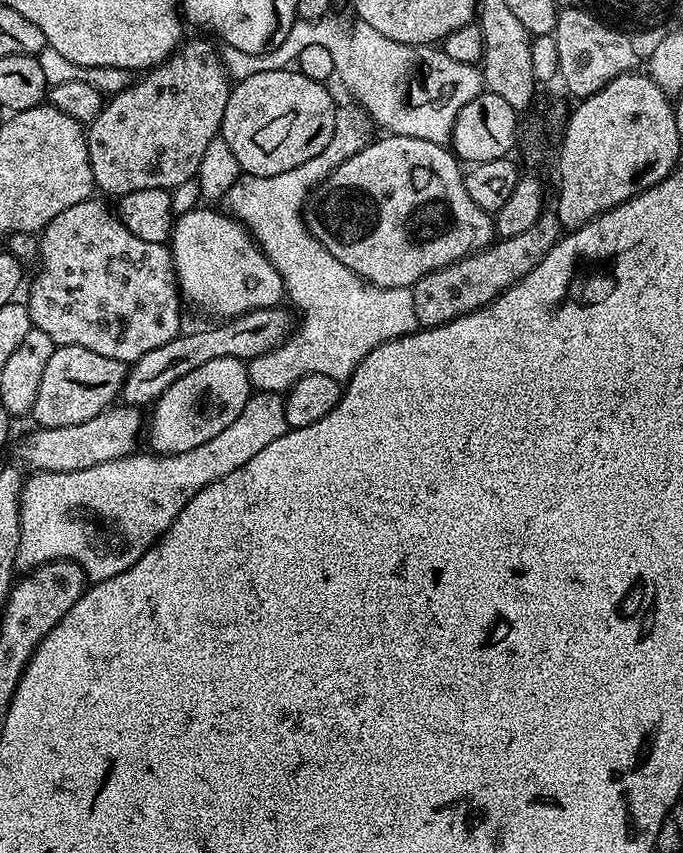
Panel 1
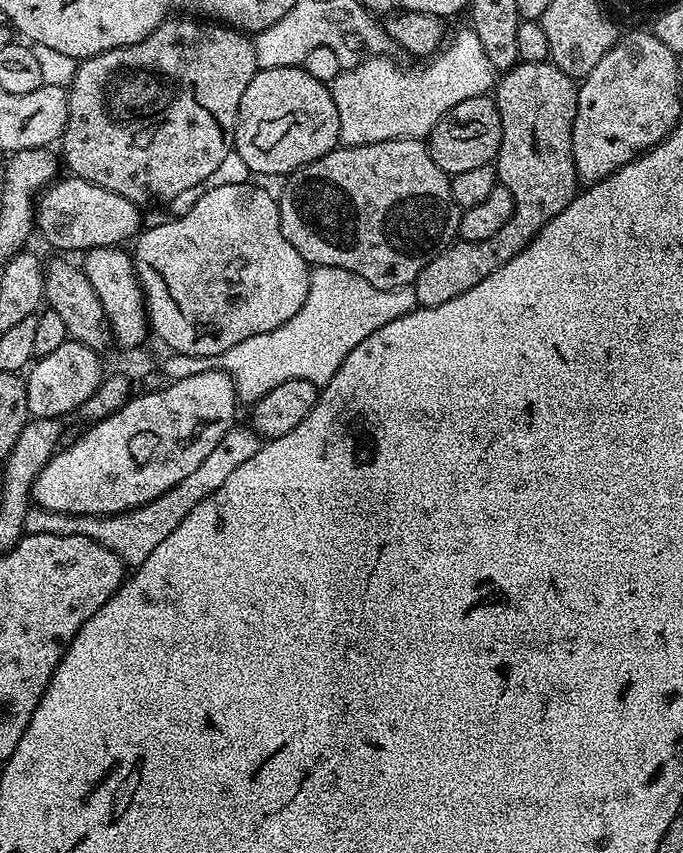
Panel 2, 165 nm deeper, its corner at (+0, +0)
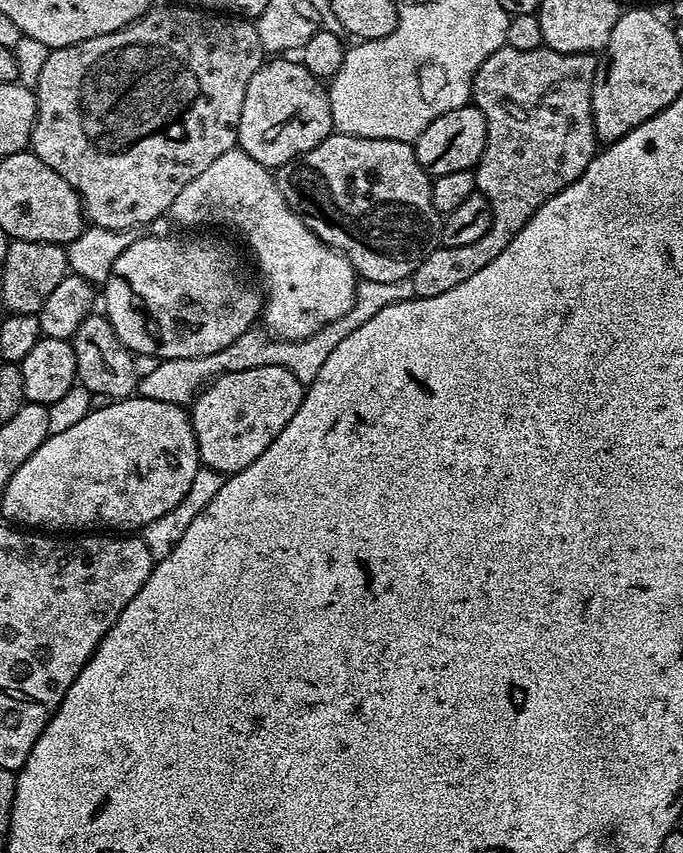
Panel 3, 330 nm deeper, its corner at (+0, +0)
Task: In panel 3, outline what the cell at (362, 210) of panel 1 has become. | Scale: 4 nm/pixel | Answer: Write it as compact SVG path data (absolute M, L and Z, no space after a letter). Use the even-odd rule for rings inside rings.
M333 134L318 142L314 150L303 152L289 164L275 169L274 175L282 198L308 221L311 232L351 262L360 280L407 280L418 270L426 254L441 247L442 214L432 201L432 180L418 162L415 147L409 141Z

